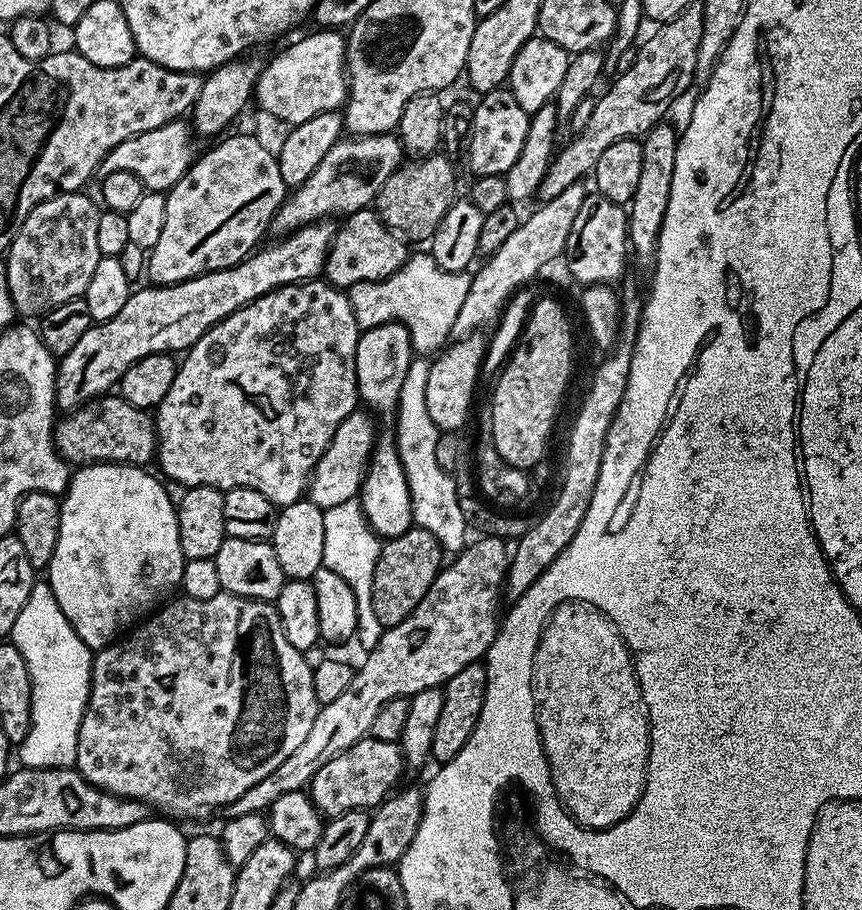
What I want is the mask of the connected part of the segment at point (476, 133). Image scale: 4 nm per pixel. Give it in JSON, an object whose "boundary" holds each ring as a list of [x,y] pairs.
{"boundary":[[[501,86],[483,93],[473,107],[472,128],[469,131],[466,161],[473,177],[503,176],[518,162],[522,146],[526,146],[526,130],[530,114],[518,106],[518,98],[507,87]]]}

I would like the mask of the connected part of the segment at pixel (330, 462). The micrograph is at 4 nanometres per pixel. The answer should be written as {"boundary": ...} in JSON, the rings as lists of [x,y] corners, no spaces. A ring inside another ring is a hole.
{"boundary":[[[357,410],[350,413],[340,423],[338,430],[334,430],[334,438],[330,446],[322,454],[322,458],[318,458],[316,471],[312,473],[312,478],[308,481],[306,496],[319,508],[339,506],[342,502],[350,502],[359,497],[360,483],[364,481],[368,462],[374,455],[372,447],[376,444],[376,428],[372,425],[371,418],[367,416],[369,413],[363,411]]]}

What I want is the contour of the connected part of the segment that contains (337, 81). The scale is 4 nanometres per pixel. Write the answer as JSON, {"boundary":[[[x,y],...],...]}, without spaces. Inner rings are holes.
{"boundary":[[[336,30],[315,31],[294,41],[289,48],[282,49],[269,64],[265,63],[256,80],[255,103],[260,103],[261,110],[269,112],[274,119],[285,120],[288,126],[301,124],[323,112],[337,111],[348,98],[348,77],[344,67],[345,37]]]}

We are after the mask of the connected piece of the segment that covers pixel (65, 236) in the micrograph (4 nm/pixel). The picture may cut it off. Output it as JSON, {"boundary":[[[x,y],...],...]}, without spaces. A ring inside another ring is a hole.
{"boundary":[[[61,191],[46,202],[34,206],[22,222],[14,242],[8,248],[6,259],[6,282],[10,290],[12,304],[21,317],[39,318],[46,315],[54,306],[62,306],[62,302],[83,297],[86,286],[90,286],[90,277],[94,274],[94,266],[98,266],[101,254],[98,250],[98,204],[95,199],[84,196],[83,191]]]}

